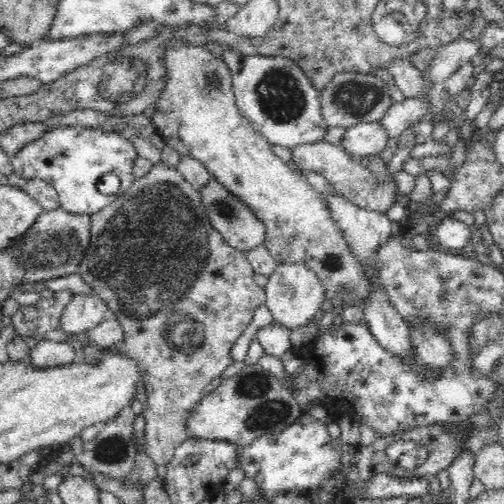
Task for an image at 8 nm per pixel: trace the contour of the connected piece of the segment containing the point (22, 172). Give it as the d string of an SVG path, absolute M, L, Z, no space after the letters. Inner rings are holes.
M66 128L46 132L40 140L28 144L11 157L11 163L13 172L18 176L48 182L59 193L60 203L67 211L92 215L129 192L136 180L133 170L138 156L134 143L118 132ZM111 172L120 179L121 187L116 194L106 196L98 190L97 185L105 174Z

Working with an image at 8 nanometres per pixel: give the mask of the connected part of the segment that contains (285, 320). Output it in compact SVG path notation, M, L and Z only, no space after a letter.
M280 261L270 273L265 286L265 305L270 310L276 324L288 331L308 325L314 314L326 300L326 285L318 273L304 261Z

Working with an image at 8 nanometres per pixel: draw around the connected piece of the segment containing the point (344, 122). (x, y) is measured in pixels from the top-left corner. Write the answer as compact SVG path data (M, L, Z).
M339 73L323 90L322 105L326 123L330 127L354 127L361 123L378 123L394 105L394 98L388 94L388 85L377 76Z

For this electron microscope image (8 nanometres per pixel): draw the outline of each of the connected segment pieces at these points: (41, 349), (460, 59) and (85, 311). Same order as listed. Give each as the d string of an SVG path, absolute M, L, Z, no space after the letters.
M41 339L33 343L27 361L38 367L63 365L74 360L75 352L70 342Z
M463 36L440 48L428 70L424 71L424 79L432 80L441 87L452 74L455 74L464 64L470 63L474 56L484 50L482 40L472 37L465 40Z
M74 294L67 304L61 318L60 330L76 336L87 333L99 326L104 319L111 316L108 303L96 294Z

